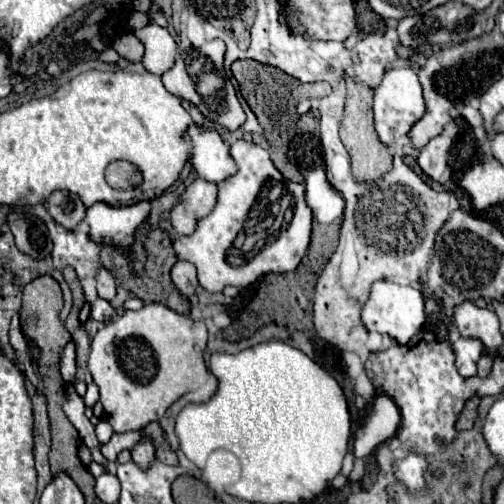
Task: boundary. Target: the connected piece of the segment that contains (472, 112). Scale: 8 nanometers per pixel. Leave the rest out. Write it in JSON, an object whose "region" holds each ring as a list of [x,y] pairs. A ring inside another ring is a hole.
{"region":[[[464,107],[464,111],[462,111],[462,117],[474,127],[474,129],[480,129],[482,125],[484,125],[484,121],[482,121],[482,115],[480,115],[480,111],[478,109],[474,109],[474,107]]]}

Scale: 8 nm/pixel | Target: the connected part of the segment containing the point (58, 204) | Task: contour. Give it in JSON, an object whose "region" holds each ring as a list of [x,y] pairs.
{"region":[[[54,191],[48,199],[48,213],[62,227],[74,229],[84,219],[86,207],[76,195],[70,195],[68,191]]]}

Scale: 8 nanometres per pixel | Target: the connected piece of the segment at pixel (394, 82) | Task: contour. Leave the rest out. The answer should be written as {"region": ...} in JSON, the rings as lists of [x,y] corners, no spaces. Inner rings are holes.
{"region":[[[398,67],[384,73],[382,83],[374,89],[374,127],[382,143],[390,145],[396,137],[404,137],[410,127],[424,115],[424,99],[418,75],[410,67]]]}

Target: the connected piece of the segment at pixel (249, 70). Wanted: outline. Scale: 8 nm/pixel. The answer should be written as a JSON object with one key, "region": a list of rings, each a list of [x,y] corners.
{"region":[[[244,59],[244,61],[234,61],[232,63],[232,75],[236,77],[238,85],[240,85],[240,93],[242,97],[246,99],[248,107],[254,111],[254,115],[258,117],[262,129],[264,129],[264,137],[270,145],[270,157],[272,157],[272,163],[276,165],[276,169],[288,179],[288,181],[294,181],[294,183],[304,183],[304,177],[302,173],[288,161],[284,159],[286,157],[286,151],[288,151],[288,145],[290,145],[290,127],[296,127],[296,121],[298,121],[298,113],[296,113],[296,105],[298,101],[304,97],[322,97],[322,95],[328,95],[330,93],[330,87],[326,83],[314,83],[314,85],[304,85],[300,81],[296,81],[294,77],[286,75],[284,71],[272,67],[272,65],[264,65],[264,63],[258,63],[258,61],[250,61],[250,59]]]}

